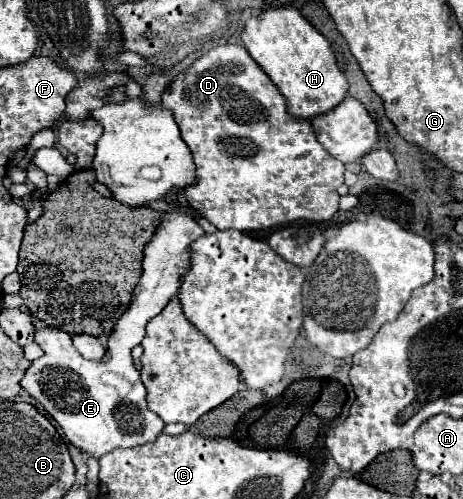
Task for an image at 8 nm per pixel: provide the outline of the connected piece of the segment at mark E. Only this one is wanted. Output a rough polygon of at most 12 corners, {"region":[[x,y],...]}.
{"region":[[163,214],[107,356],[83,358],[67,332],[35,322],[45,356],[19,384],[101,458],[147,444],[131,350],[179,292],[203,228]]}

